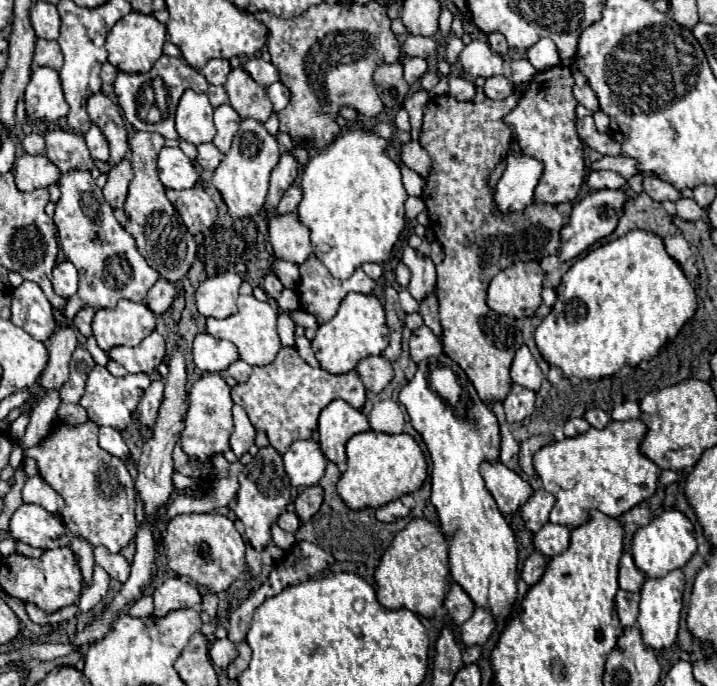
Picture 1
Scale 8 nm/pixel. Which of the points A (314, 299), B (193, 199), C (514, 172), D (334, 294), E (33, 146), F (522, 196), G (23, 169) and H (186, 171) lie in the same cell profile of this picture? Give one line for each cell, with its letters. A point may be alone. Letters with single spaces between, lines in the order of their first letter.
A D
B
C F
E
G
H

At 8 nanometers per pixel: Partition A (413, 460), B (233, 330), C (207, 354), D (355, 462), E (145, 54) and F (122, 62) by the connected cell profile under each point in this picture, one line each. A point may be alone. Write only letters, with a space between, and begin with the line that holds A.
A D
B
C
E F

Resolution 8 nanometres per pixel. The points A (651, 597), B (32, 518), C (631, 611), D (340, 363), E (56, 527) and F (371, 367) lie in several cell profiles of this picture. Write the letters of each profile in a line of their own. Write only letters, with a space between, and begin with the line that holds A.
A
B E
C
D
F

